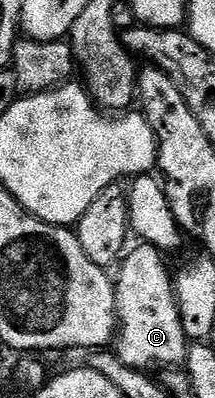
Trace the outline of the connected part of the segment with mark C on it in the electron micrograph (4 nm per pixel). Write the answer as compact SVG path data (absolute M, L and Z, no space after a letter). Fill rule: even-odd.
M137 245L133 252L120 260L121 280L115 283L117 292L117 318L120 331L115 339L115 354L128 367L150 369L181 365L187 354L187 340L183 329L174 276L169 276L166 256L156 247ZM129 255L129 256L128 256Z

